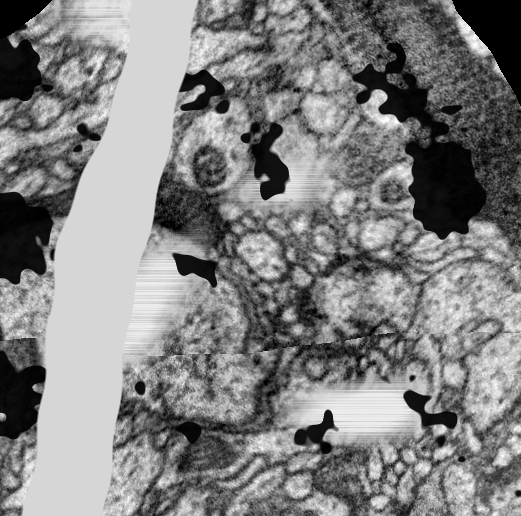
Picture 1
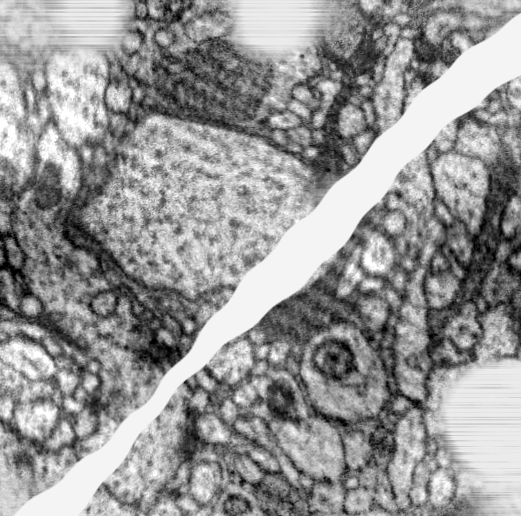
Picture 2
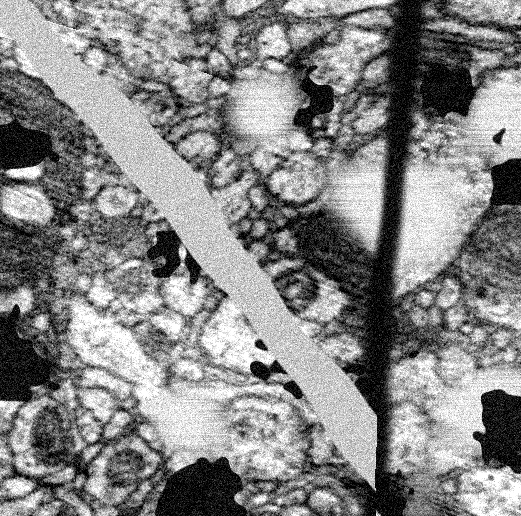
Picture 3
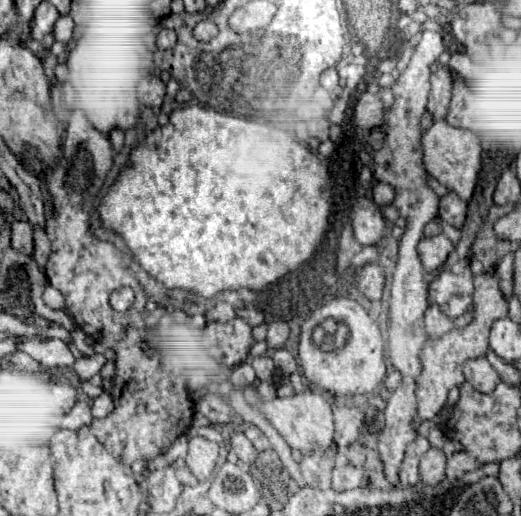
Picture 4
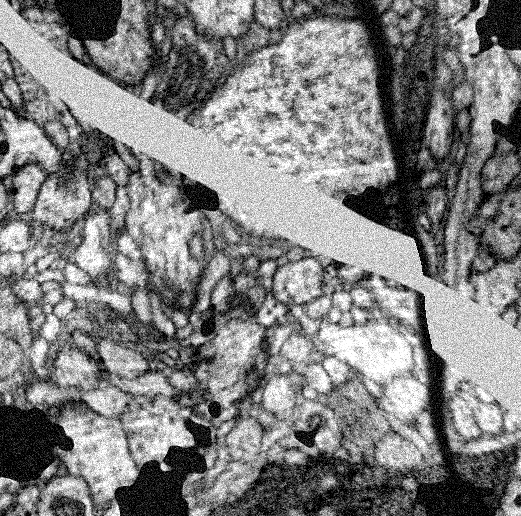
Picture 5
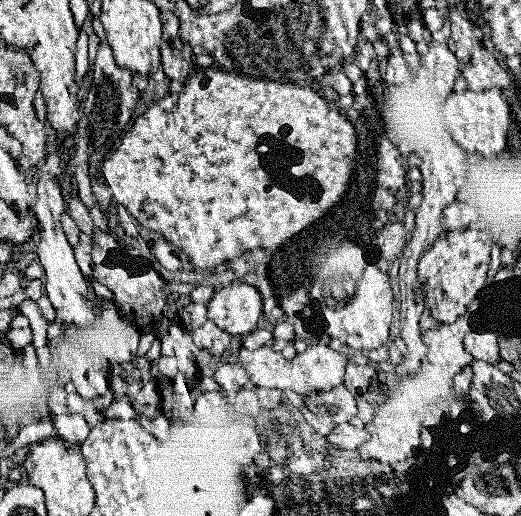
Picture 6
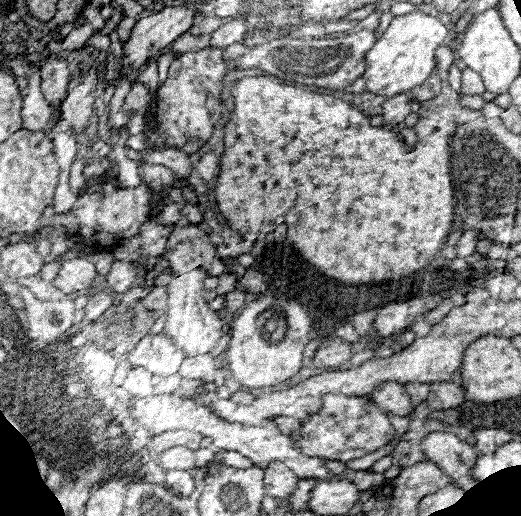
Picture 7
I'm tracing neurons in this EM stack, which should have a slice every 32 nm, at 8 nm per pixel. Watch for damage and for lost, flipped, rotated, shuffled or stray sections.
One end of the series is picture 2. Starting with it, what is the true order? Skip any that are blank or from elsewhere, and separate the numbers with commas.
2, 4, 1, 5, 7, 6, 3

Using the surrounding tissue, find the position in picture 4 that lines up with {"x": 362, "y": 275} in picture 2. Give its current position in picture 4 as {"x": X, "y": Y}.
{"x": 357, "y": 246}

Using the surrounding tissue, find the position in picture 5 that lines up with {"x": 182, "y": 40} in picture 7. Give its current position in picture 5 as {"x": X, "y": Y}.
{"x": 115, "y": 219}

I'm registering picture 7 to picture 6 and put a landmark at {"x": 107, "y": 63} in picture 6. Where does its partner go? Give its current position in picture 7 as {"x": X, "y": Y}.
{"x": 364, "y": 42}

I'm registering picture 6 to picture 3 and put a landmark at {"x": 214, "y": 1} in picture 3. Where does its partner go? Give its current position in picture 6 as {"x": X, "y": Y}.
{"x": 92, "y": 404}

